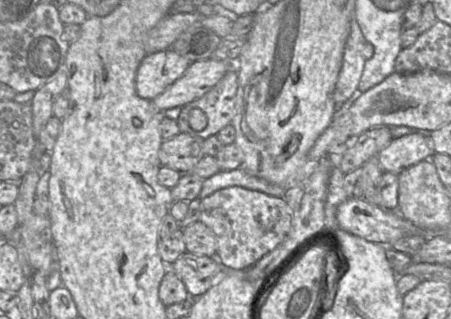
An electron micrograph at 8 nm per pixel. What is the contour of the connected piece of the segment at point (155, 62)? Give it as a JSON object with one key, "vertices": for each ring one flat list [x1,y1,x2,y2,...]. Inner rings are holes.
{"vertices":[[171,48,147,54,139,64,135,86,137,94,152,100,179,79,191,62]]}

